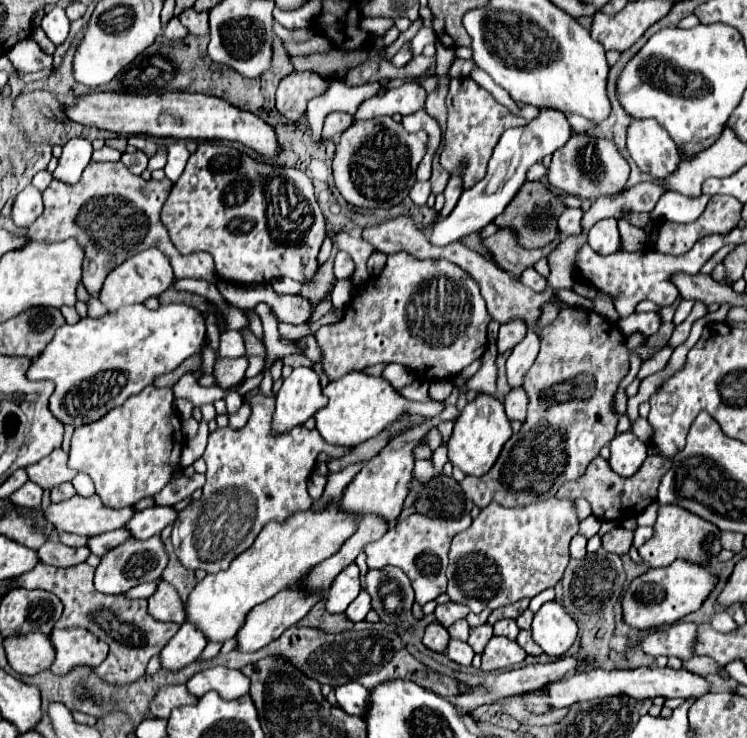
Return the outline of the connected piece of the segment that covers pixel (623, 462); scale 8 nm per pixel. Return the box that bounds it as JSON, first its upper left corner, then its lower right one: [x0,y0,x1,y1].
[609,431,647,477]

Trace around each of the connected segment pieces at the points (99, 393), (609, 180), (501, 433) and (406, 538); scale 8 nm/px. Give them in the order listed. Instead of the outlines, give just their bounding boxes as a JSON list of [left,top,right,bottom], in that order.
[[27,303,207,427],[547,131,629,199],[449,393,511,475],[365,515,471,605]]

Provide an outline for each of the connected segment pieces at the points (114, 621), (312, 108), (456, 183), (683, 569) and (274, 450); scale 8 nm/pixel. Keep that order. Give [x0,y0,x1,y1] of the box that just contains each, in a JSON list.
[[11,563,179,685],[307,75,377,139],[439,173,463,220],[621,561,717,629],[171,395,353,573]]

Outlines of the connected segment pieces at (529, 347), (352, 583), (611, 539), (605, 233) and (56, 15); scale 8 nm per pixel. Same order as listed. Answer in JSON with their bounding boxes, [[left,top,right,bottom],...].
[[507,331,539,387],[327,563,361,613],[601,527,633,555],[589,219,621,255],[41,7,69,45]]

